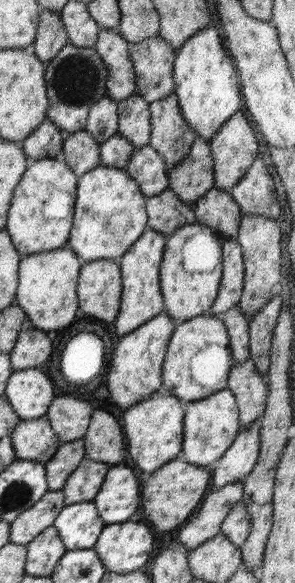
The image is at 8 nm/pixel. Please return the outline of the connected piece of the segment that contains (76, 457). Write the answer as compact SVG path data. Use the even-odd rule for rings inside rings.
M84 439L62 443L52 459L45 463L48 489L50 491L61 490L68 476L80 465L84 458Z

